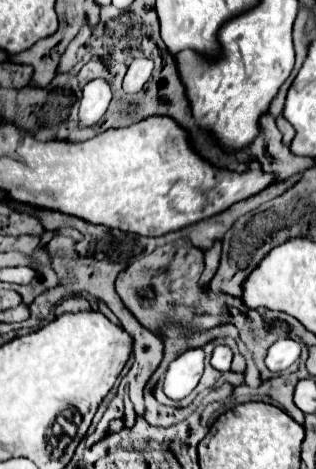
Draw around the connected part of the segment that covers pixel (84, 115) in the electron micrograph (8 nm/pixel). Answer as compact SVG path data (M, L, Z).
M97 78L85 84L79 106L79 128L93 128L107 112L111 104L111 88L105 80Z

